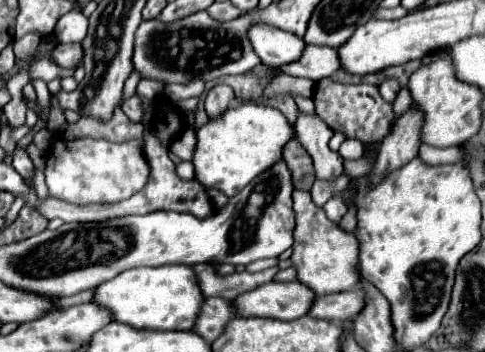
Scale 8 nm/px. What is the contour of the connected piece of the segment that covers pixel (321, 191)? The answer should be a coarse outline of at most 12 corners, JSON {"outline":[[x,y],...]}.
{"outline":[[342,175],[334,185],[316,179],[310,195],[316,207],[346,189],[350,177]]}

